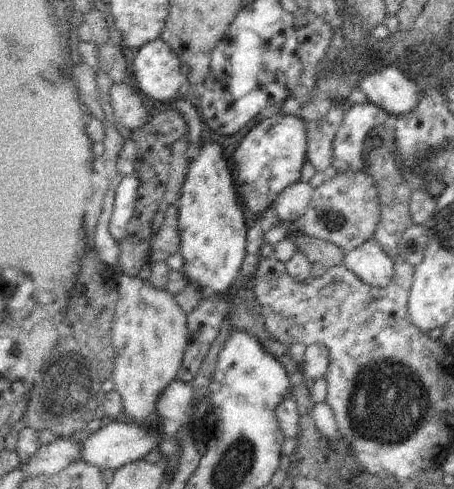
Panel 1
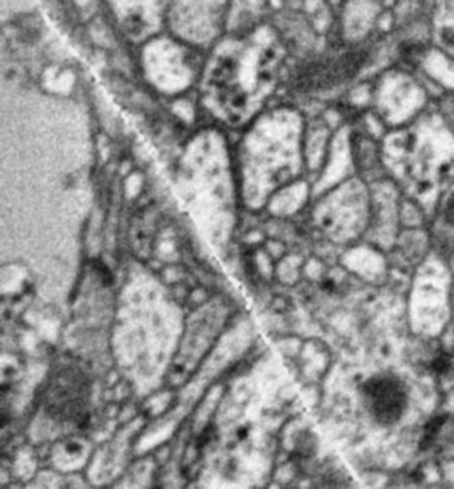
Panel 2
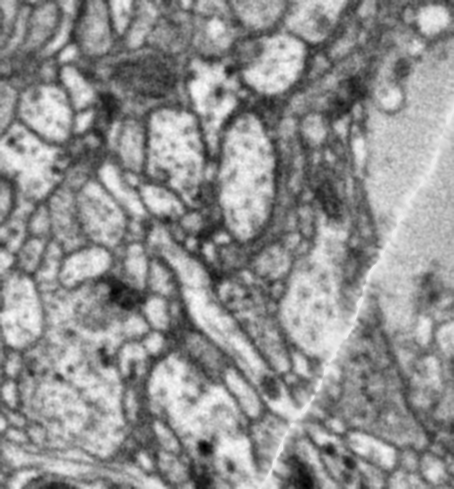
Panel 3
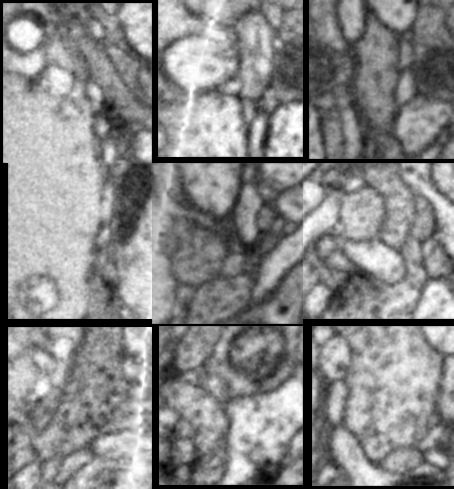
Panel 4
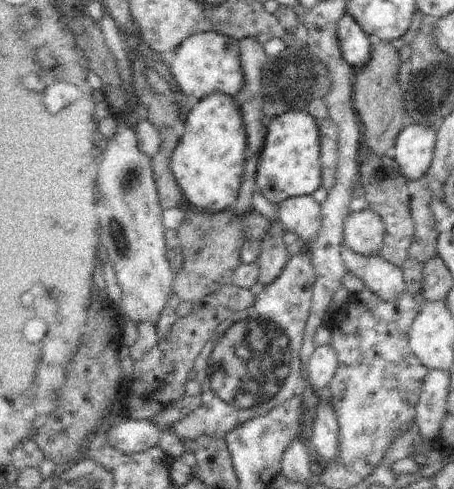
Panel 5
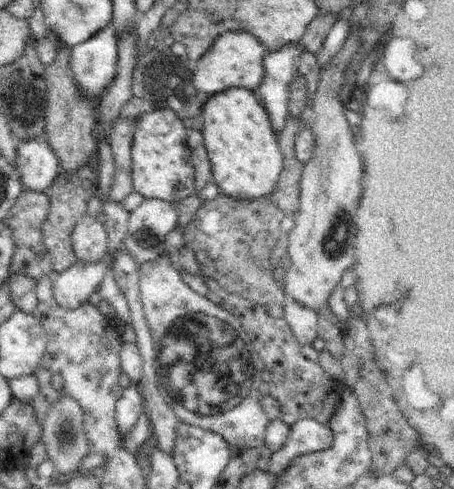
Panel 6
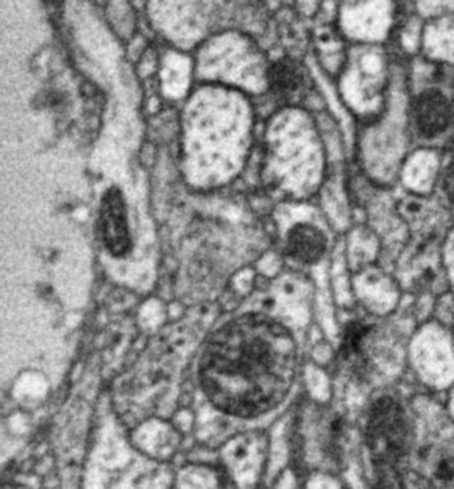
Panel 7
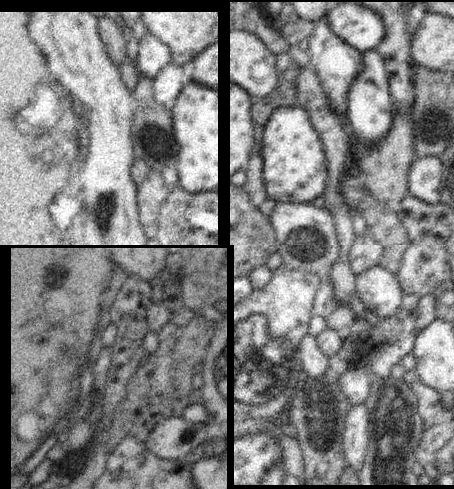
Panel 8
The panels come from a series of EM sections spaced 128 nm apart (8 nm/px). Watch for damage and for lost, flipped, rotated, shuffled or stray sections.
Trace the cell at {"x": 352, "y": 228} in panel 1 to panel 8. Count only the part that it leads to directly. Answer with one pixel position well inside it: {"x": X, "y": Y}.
{"x": 368, "y": 249}

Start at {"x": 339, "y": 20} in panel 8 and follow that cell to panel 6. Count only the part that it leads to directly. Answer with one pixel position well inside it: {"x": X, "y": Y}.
{"x": 73, "y": 7}

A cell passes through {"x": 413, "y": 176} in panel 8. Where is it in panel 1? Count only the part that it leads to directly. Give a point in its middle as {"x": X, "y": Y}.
{"x": 390, "y": 90}

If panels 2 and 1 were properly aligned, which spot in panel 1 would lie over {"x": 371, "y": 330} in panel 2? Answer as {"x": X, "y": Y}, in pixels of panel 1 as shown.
{"x": 374, "y": 335}

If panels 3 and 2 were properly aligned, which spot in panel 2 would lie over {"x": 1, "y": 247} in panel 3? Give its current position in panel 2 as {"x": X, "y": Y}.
{"x": 452, "y": 247}

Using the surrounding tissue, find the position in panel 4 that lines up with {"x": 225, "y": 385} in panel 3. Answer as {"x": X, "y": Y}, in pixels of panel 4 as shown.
{"x": 239, "y": 379}

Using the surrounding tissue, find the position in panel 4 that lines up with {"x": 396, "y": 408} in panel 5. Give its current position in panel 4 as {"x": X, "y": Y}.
{"x": 406, "y": 398}

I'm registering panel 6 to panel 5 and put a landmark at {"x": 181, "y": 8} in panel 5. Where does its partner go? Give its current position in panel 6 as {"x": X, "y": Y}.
{"x": 272, "y": 8}

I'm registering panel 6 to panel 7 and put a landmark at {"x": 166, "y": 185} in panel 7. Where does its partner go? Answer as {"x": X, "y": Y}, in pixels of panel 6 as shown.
{"x": 287, "y": 185}

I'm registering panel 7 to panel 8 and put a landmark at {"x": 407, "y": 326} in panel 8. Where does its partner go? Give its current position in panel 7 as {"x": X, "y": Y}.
{"x": 401, "y": 330}

